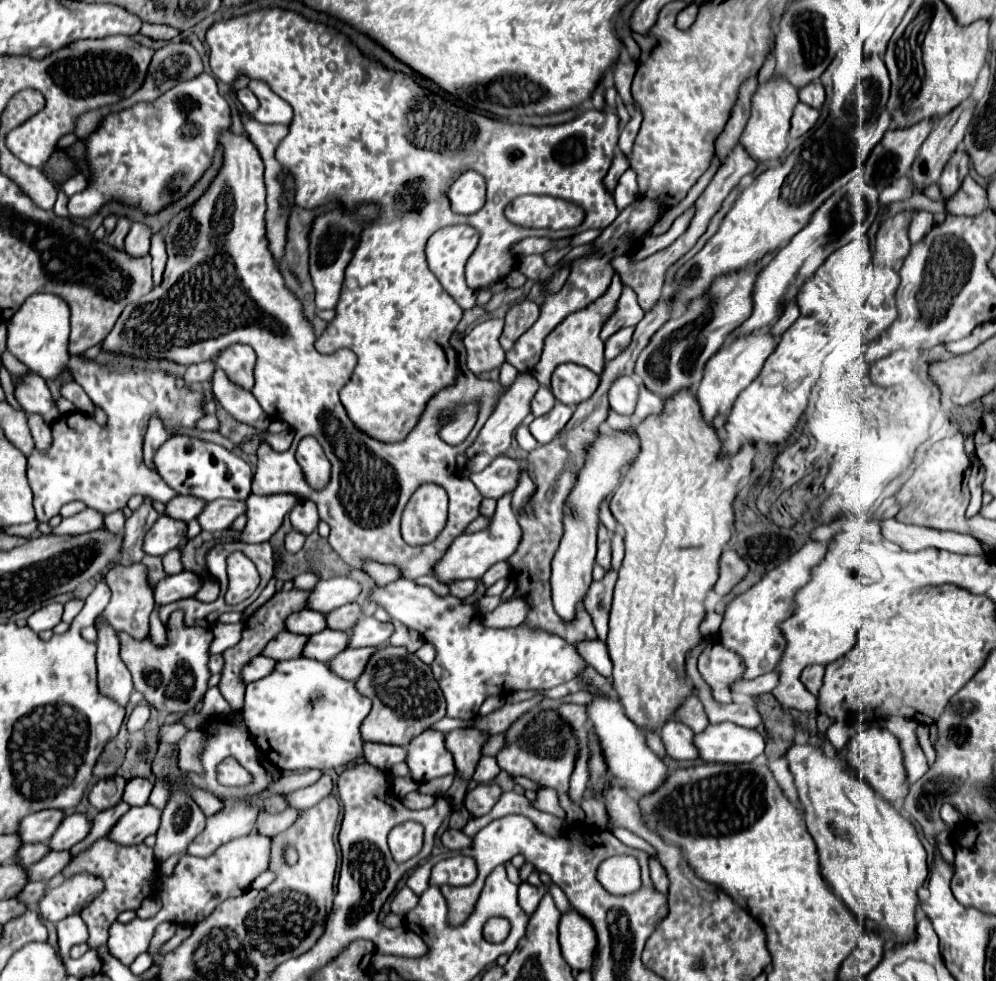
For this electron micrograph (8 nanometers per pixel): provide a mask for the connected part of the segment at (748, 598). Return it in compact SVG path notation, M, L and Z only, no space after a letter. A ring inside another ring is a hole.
M808 542L804 548L800 548L796 554L792 554L788 560L778 564L776 568L768 570L760 582L756 582L752 588L742 592L740 596L732 598L726 604L724 618L718 630L718 640L724 648L732 650L740 656L744 664L742 680L756 678L764 672L772 672L784 652L784 636L780 636L780 620L786 620L794 612L794 594L796 588L802 588L808 582L810 568L816 566L826 552L826 542Z

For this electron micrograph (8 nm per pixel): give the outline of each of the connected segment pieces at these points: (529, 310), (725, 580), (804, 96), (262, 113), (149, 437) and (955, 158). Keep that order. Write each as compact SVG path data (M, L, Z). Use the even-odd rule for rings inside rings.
M530 300L514 304L506 314L506 326L500 336L502 348L510 350L514 346L514 342L538 320L538 314L540 314L538 304L534 304Z
M726 548L720 556L720 574L718 574L718 580L714 584L714 592L718 596L724 596L728 594L744 576L746 572L746 566L744 566L744 560L740 560L740 556L736 556L734 550Z
M820 82L806 84L800 88L800 100L812 108L820 108L824 104L824 86Z
M251 80L248 87L260 102L258 110L248 116L252 116L258 122L266 122L266 124L290 124L292 108L288 102L276 96L265 82Z
M152 416L148 420L146 426L146 434L144 434L144 462L148 464L148 468L152 468L152 452L156 452L158 444L164 444L164 440L168 440L168 434L164 430L164 426L160 424L162 420L158 416Z
M960 146L954 154L952 154L952 160L948 160L948 164L944 166L944 172L938 180L940 184L940 190L942 190L942 196L944 200L950 198L962 184L962 180L968 176L968 168L970 166L970 156L968 152Z

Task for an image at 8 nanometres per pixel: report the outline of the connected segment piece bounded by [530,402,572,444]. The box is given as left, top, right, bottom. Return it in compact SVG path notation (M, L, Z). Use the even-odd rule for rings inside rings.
M556 402L548 414L534 418L534 422L530 424L530 432L538 440L538 444L548 444L548 440L552 440L552 436L556 436L560 428L564 428L570 416L572 416L572 408Z

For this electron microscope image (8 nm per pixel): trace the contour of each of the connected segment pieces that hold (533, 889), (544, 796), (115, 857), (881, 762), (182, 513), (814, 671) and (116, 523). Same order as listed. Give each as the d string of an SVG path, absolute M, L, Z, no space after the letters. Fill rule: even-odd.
M522 882L518 888L518 902L520 908L532 916L536 912L536 906L540 902L540 898L548 892L549 889L546 886L530 886L528 882Z
M538 790L536 792L536 800L534 802L530 802L534 808L538 808L538 810L544 810L544 812L550 812L550 814L554 814L554 816L558 816L558 818L566 818L566 814L564 814L564 810L560 808L560 804L556 802L556 792L552 792L552 790Z
M106 838L96 840L90 848L86 848L84 852L76 854L70 860L70 864L62 870L64 876L76 874L76 872L92 872L96 876L102 876L104 884L106 884L104 892L80 912L80 916L86 922L88 932L90 932L90 940L88 940L90 948L106 944L108 930L110 930L110 926L114 922L114 916L116 917L124 910L138 908L140 900L150 896L150 888L156 888L156 884L150 882L150 878L154 876L156 870L158 870L158 862L156 862L150 846L138 844L138 846L130 846L130 848L120 848L118 844L112 844Z
M870 728L864 732L858 732L850 740L850 750L848 750L848 764L864 778L868 784L888 802L902 800L908 794L908 784L906 784L906 770L902 764L902 750L898 746L898 740L886 730L886 728Z
M174 496L166 502L164 514L174 520L190 522L196 518L196 512L200 512L200 508L204 508L204 500L196 500L194 496Z
M806 666L804 672L800 674L800 680L810 694L818 696L818 690L822 686L822 676L824 676L824 666Z
M112 512L112 516L106 516L104 526L106 526L114 536L118 536L120 530L124 528L124 516L122 516L122 512Z

